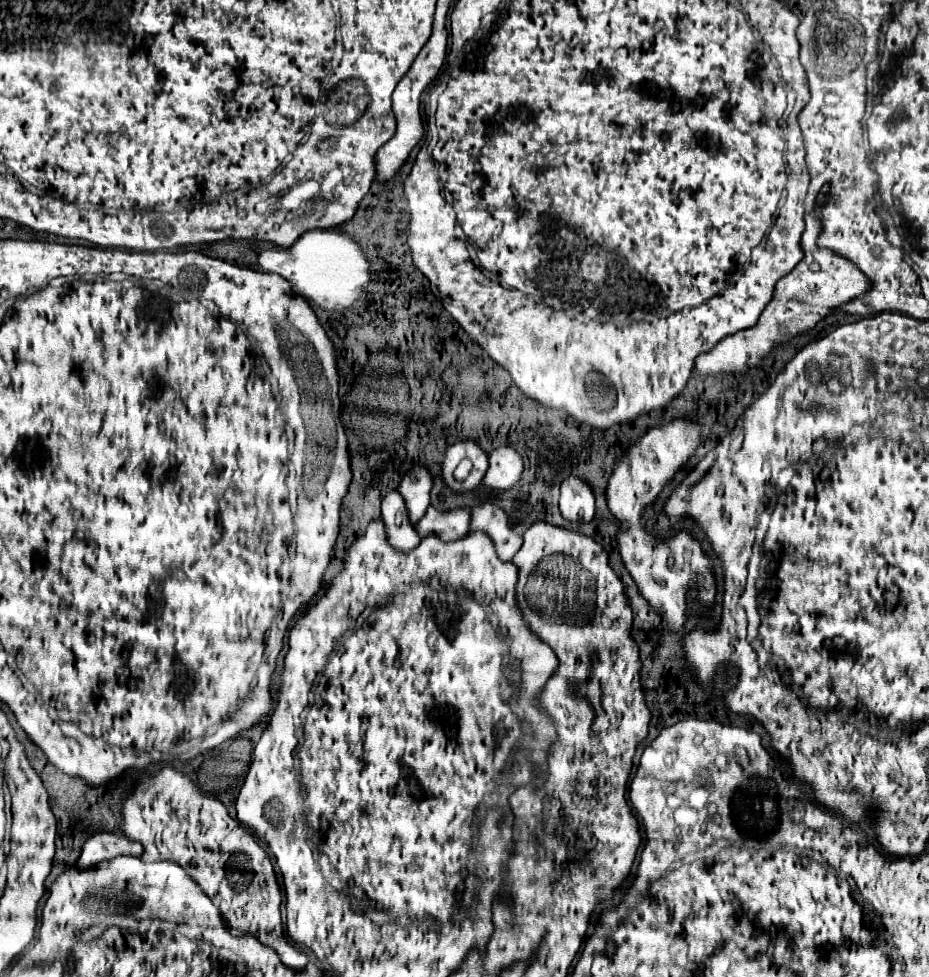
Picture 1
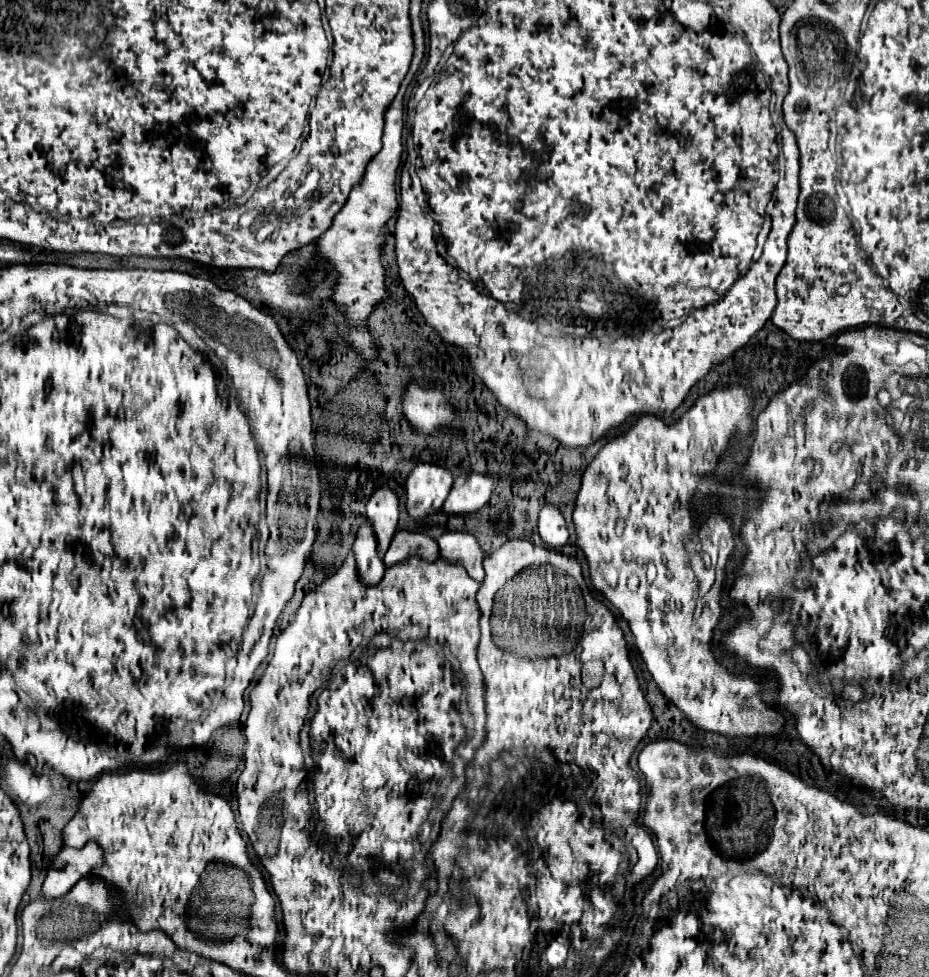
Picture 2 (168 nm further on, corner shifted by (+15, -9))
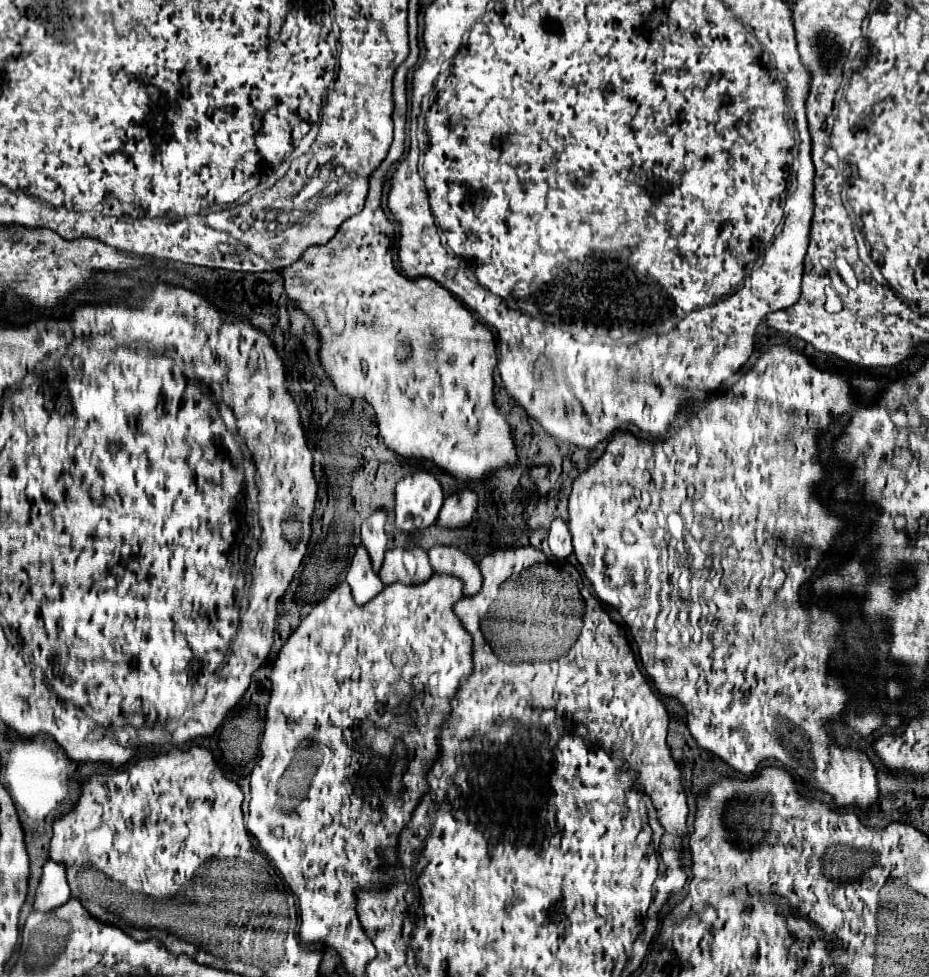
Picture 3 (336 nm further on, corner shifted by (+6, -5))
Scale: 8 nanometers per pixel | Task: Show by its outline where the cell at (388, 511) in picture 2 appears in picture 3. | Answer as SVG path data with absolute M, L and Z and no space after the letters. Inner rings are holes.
M376 510L376 512L374 512L370 518L366 518L364 524L362 524L360 544L362 544L362 548L366 548L374 572L380 570L382 560L384 560L384 552L386 552L388 536L386 536L386 532L384 532L384 524L386 524L386 512L384 512L384 510Z

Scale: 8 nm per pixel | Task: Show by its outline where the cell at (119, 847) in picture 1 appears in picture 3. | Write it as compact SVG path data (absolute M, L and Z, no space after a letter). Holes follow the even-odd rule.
M48 860L42 868L42 878L40 884L36 886L36 894L34 894L34 910L38 912L50 912L62 904L66 904L66 900L70 900L70 888L66 884L66 870L62 864L56 864L52 860Z

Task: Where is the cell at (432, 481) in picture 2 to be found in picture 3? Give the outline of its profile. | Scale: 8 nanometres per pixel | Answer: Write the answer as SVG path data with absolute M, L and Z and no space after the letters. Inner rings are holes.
M416 472L398 482L394 494L396 528L404 534L432 526L444 504L440 482L430 472Z

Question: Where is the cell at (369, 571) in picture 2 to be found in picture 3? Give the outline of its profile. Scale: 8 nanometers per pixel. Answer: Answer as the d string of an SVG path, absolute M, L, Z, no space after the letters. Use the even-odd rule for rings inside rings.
M364 548L356 550L356 554L354 554L352 562L350 562L348 574L346 574L346 582L348 582L350 590L352 590L354 602L358 606L364 606L368 600L378 596L378 592L382 592L382 588L384 588L378 574L372 572L370 558L368 558Z

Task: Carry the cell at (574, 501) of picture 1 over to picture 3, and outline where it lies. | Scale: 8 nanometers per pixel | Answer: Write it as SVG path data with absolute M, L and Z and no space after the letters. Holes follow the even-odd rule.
M556 518L552 522L550 534L548 534L548 544L550 544L554 558L558 558L558 560L564 560L572 554L572 536L570 536L568 524L562 518Z

